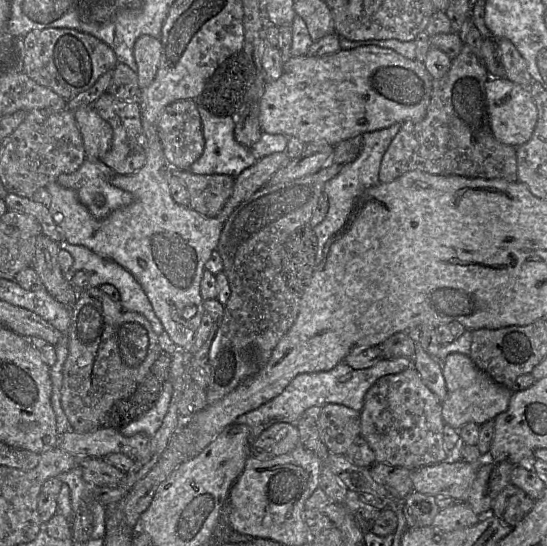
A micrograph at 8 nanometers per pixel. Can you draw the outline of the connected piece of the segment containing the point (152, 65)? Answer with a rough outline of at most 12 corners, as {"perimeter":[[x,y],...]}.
{"perimeter":[[138,38],[134,58],[140,92],[157,75],[162,57],[161,39]]}

